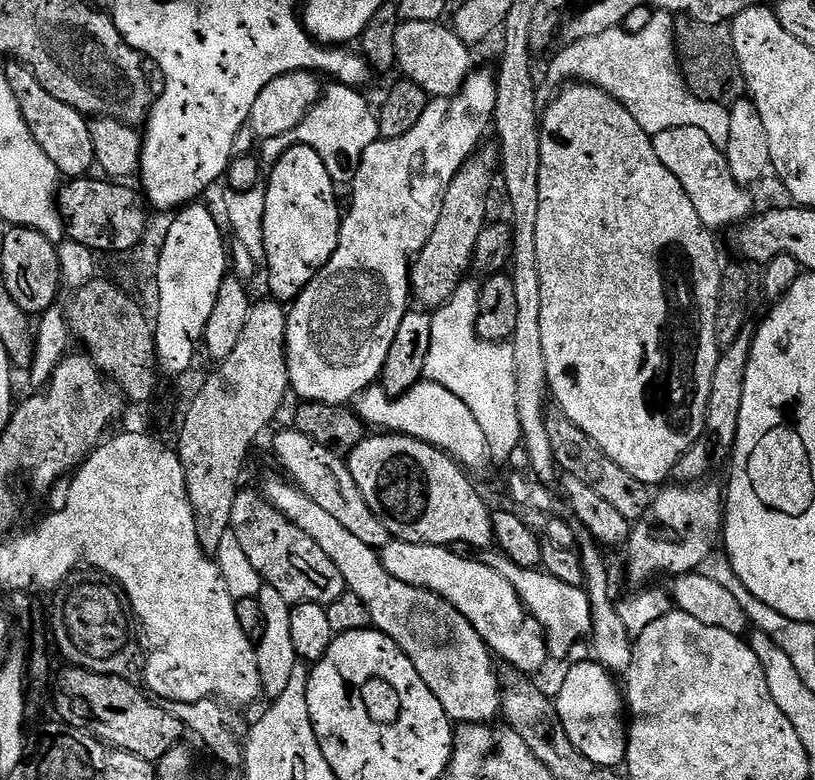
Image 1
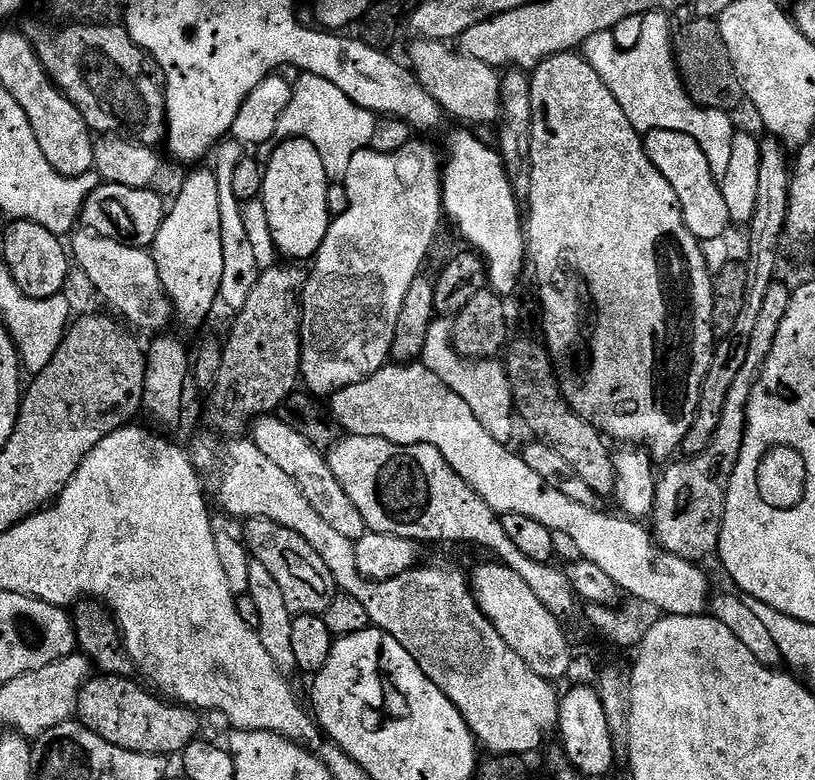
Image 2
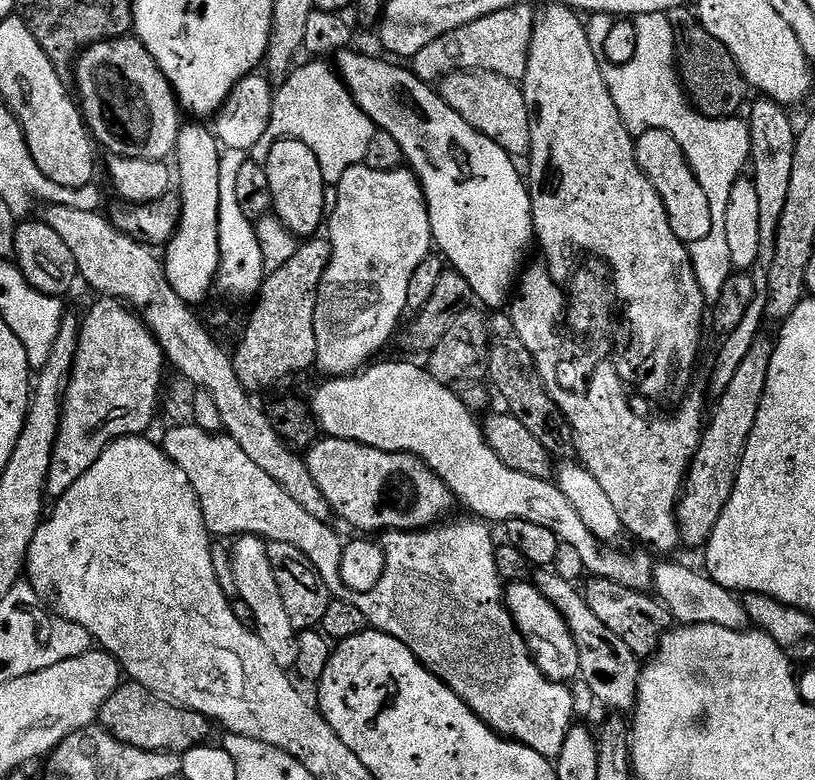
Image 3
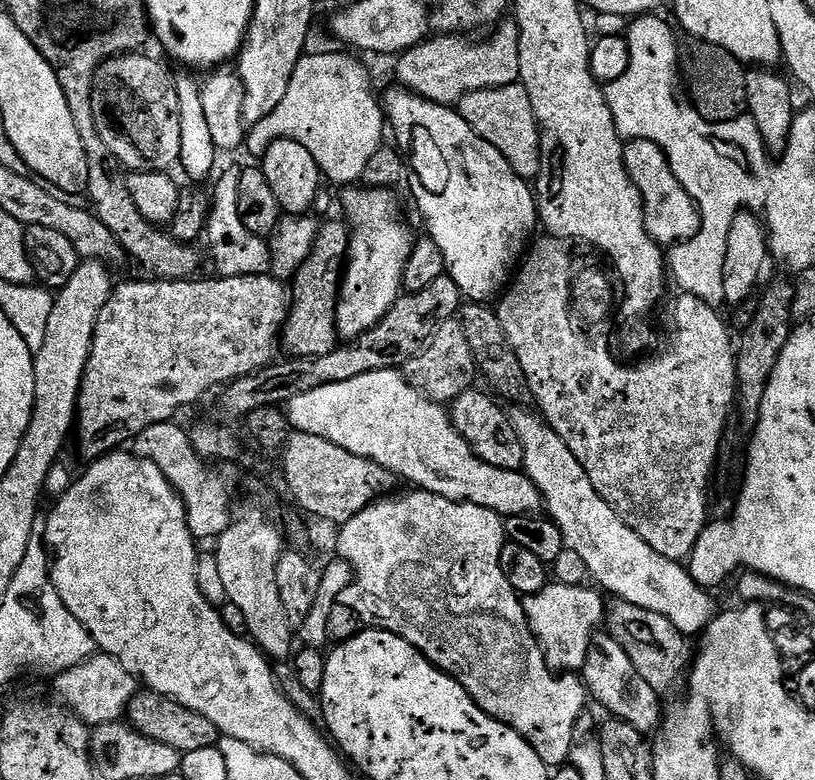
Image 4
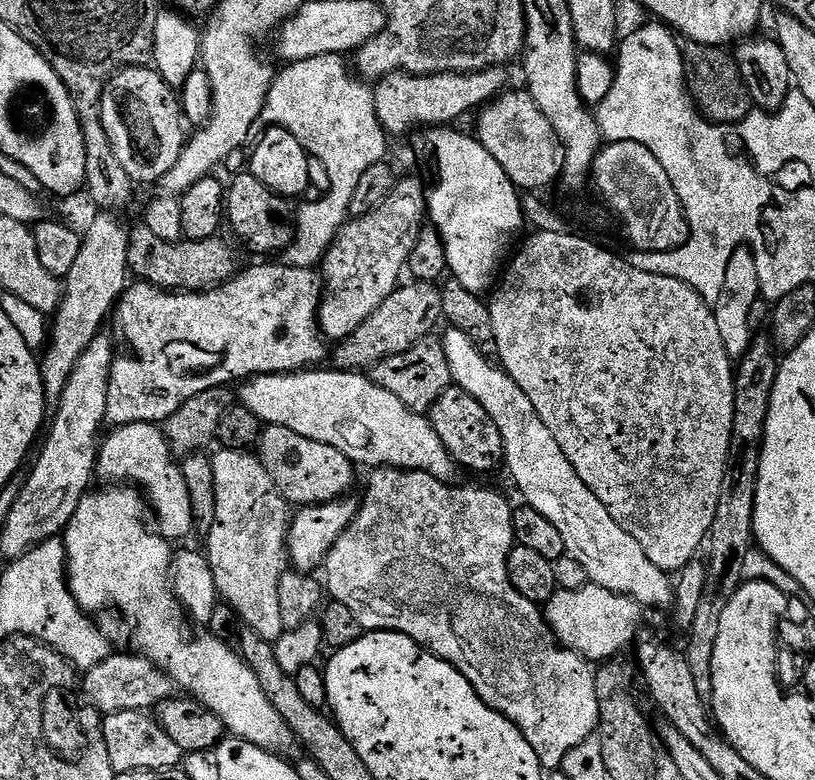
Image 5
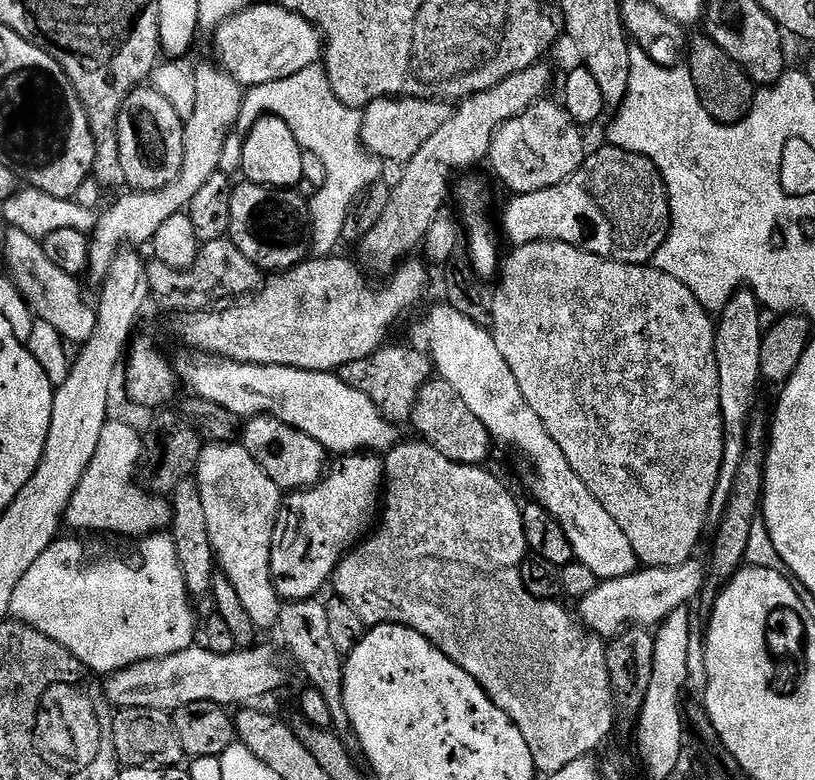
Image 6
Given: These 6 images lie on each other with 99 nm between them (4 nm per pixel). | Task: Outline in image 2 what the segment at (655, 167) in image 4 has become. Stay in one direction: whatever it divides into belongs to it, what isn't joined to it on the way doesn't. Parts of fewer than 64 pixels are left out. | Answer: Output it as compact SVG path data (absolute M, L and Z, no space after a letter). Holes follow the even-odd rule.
M654 130L644 136L644 149L658 166L662 178L674 186L674 194L678 194L678 202L682 206L682 216L686 218L686 226L690 234L701 242L720 240L723 232L730 228L732 219L730 210L726 208L726 198L722 198L722 190L718 177L710 170L710 162L706 162L706 154L702 154L702 146L690 138L690 134L678 134L674 130Z

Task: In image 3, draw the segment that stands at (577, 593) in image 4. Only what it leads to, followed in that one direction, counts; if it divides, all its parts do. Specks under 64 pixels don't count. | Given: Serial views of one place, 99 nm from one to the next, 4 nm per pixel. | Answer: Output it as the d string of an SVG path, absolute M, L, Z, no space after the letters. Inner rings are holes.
M512 582L507 585L504 593L504 603L516 624L516 629L522 634L522 638L528 647L528 653L532 656L533 662L538 666L545 678L556 684L571 683L579 677L580 667L578 666L578 646L574 646L574 638L555 606L548 601L536 588L535 583Z

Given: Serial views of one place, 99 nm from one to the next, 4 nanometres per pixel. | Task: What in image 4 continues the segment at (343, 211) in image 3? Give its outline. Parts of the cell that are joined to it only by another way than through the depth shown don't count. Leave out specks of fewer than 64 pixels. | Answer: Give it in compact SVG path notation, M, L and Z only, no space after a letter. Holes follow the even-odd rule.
M348 186L344 192L343 219L350 229L346 267L336 297L334 323L341 341L357 340L369 332L402 295L406 262L412 253L414 236L400 221L400 204L386 188Z

